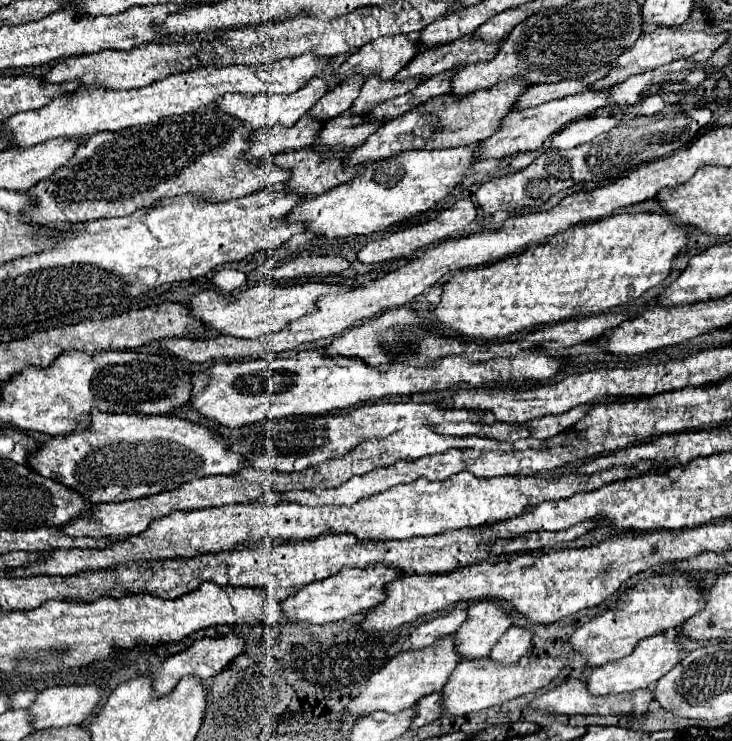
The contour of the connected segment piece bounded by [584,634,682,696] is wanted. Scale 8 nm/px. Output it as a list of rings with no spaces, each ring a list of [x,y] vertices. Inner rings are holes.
[[[654,634],[654,636],[640,640],[640,644],[634,648],[632,654],[590,670],[590,674],[584,678],[584,682],[592,696],[634,692],[634,690],[652,686],[658,678],[662,678],[668,670],[672,670],[672,666],[676,666],[676,662],[680,662],[680,660],[682,660],[682,646],[676,640],[668,640],[664,634]]]

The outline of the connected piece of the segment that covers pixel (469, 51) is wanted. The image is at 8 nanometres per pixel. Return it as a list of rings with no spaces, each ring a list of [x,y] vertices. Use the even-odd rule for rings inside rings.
[[[464,36],[456,42],[420,50],[408,66],[404,66],[392,80],[404,82],[408,78],[430,78],[434,74],[442,74],[448,70],[460,70],[470,64],[486,62],[496,54],[496,46],[500,42],[476,42],[472,36]]]

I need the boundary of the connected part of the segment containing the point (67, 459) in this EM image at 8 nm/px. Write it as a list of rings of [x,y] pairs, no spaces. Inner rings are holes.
[[[94,410],[90,428],[48,440],[36,454],[32,454],[28,466],[32,466],[34,470],[38,470],[38,474],[44,474],[46,478],[64,482],[64,486],[72,486],[72,490],[88,494],[92,502],[124,502],[160,494],[164,490],[176,490],[178,486],[194,478],[216,476],[216,474],[238,474],[250,464],[242,454],[232,452],[230,446],[232,444],[218,432],[210,432],[206,426],[194,424],[178,416],[104,414]]]

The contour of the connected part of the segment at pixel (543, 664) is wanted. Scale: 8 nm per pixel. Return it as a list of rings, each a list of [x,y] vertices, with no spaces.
[[[476,658],[476,660],[460,660],[450,674],[446,686],[442,688],[442,710],[454,714],[454,716],[466,716],[470,712],[478,712],[490,706],[504,704],[516,696],[536,692],[538,688],[546,686],[554,676],[560,674],[560,670],[566,666],[566,660],[538,660],[528,666],[496,666],[488,658]]]

